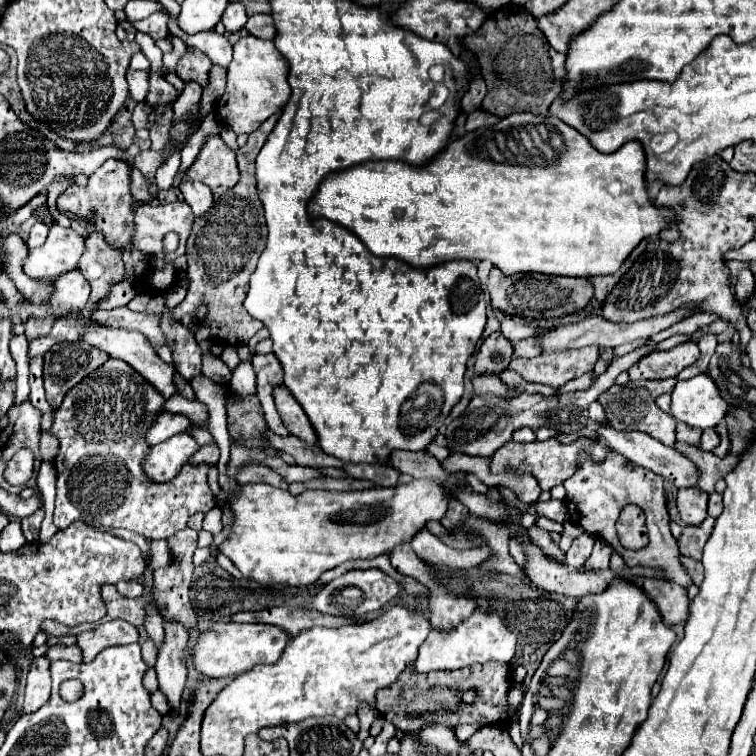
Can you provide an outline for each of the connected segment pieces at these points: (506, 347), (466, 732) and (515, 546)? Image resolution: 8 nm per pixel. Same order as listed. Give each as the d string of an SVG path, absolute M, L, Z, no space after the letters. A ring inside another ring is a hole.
M492 333L484 339L478 355L476 355L476 375L500 375L508 369L514 355L514 345L502 333Z
M462 724L462 725L455 726L454 730L458 740L460 740L461 742L464 742L468 740L476 731L478 731L480 727L482 726L479 726L476 724L474 725Z
M509 539L508 548L515 562L518 563L518 565L524 565L524 561L526 561L526 557L524 557L524 547L522 547L516 539Z

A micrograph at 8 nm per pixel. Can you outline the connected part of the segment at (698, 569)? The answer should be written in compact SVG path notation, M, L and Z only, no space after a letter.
M680 557L680 563L682 567L688 571L688 575L692 577L694 585L700 585L702 583L702 577L704 577L704 569L702 569L702 563L696 561L696 559L688 559L688 557Z

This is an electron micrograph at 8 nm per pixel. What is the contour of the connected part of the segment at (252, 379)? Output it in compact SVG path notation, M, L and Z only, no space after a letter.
M251 360L242 361L242 363L232 371L230 387L236 389L236 393L240 393L240 395L250 395L250 393L256 391L256 375L254 375Z

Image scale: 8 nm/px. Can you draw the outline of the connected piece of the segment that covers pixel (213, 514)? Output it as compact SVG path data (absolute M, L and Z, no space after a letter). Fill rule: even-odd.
M218 507L210 509L210 513L204 517L204 521L202 521L202 529L210 531L212 535L216 535L216 533L222 531L222 511L220 511Z

